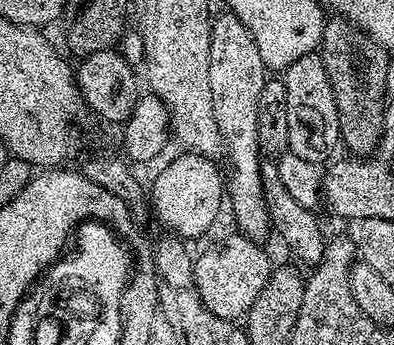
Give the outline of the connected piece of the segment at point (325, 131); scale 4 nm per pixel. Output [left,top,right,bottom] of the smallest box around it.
[284,54,340,165]

